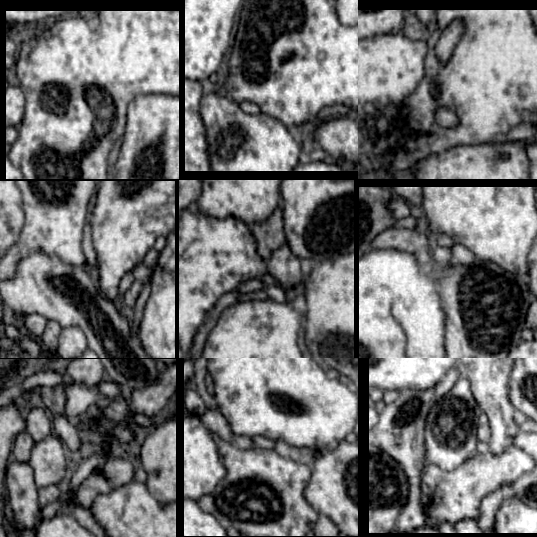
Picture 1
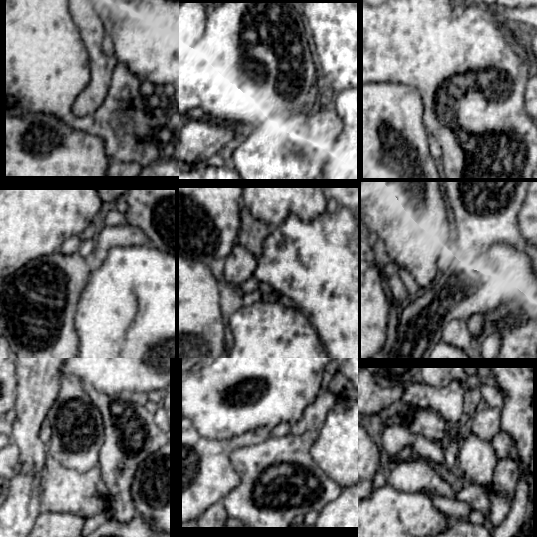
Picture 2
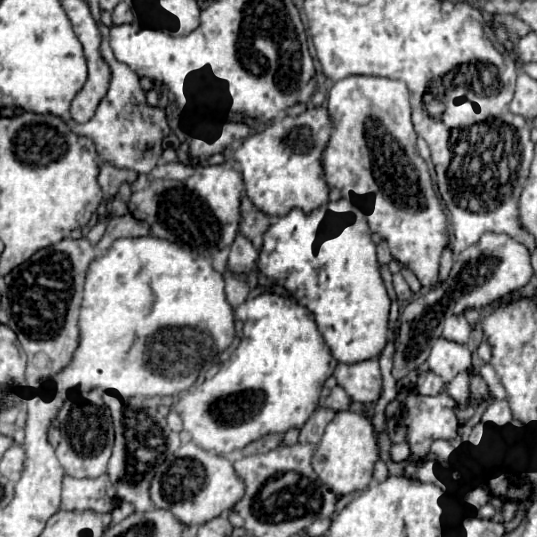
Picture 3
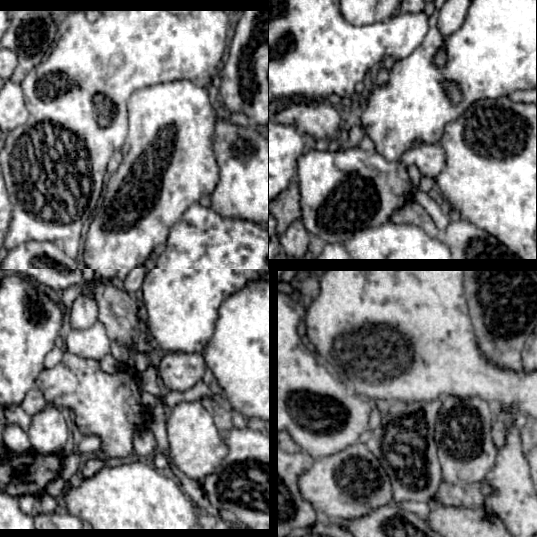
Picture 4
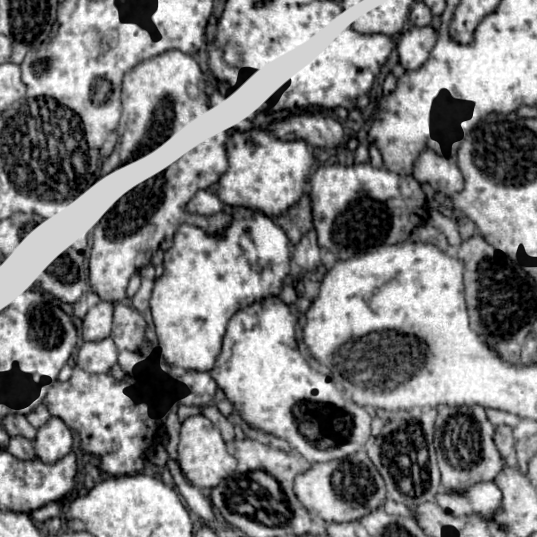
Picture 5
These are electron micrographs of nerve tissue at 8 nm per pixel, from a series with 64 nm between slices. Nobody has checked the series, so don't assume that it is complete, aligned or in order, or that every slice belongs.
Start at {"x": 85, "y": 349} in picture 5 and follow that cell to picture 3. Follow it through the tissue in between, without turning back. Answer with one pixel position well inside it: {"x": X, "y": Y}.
{"x": 446, "y": 359}

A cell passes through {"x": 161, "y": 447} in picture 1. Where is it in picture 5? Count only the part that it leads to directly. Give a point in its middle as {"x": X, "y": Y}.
{"x": 203, "y": 457}

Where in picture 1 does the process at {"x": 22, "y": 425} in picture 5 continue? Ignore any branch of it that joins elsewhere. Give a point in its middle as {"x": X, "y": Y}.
{"x": 24, "y": 443}

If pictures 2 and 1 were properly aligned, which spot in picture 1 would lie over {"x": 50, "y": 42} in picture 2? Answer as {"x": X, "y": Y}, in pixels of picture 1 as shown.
{"x": 486, "y": 58}

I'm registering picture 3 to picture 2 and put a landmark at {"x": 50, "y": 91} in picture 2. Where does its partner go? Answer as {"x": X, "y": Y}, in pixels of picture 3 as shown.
{"x": 49, "y": 98}

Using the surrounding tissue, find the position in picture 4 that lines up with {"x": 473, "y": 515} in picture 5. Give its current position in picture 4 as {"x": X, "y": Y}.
{"x": 476, "y": 510}

